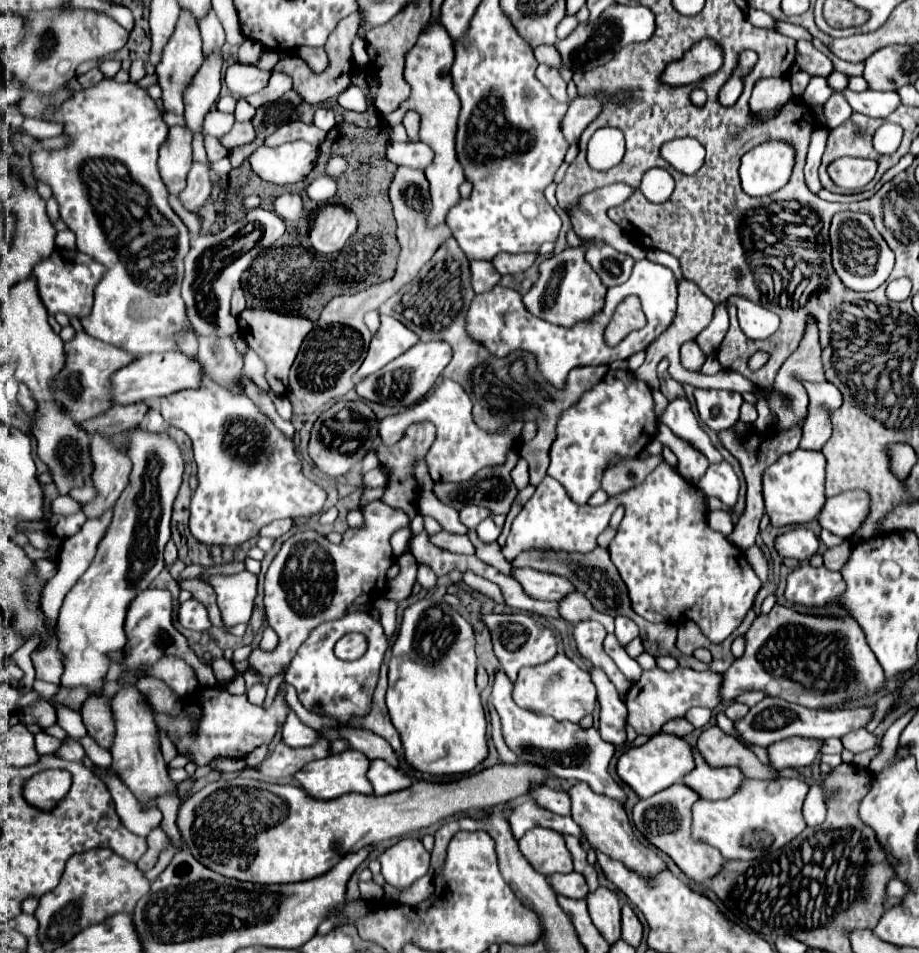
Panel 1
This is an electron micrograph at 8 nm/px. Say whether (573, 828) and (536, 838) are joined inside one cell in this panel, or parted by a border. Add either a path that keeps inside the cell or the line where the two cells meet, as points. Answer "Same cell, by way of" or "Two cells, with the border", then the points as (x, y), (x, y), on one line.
Two cells, with the border (517, 841), (527, 831), (536, 828), (552, 829), (562, 835)

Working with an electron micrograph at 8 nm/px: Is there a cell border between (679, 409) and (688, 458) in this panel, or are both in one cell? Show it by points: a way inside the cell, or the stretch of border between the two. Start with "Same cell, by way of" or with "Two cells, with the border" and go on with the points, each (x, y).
Two cells, with the border (661, 422), (667, 425), (679, 439), (682, 439), (685, 443), (690, 443), (694, 450), (702, 452), (710, 464)

